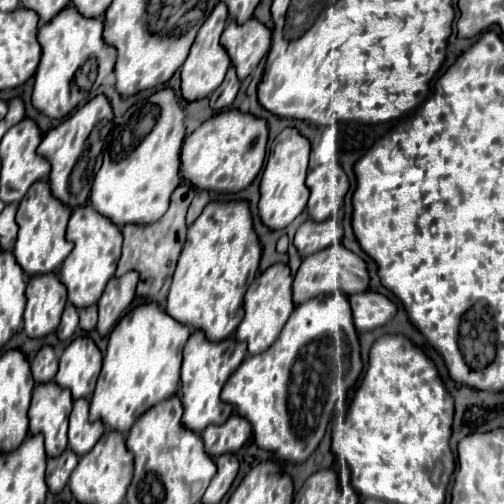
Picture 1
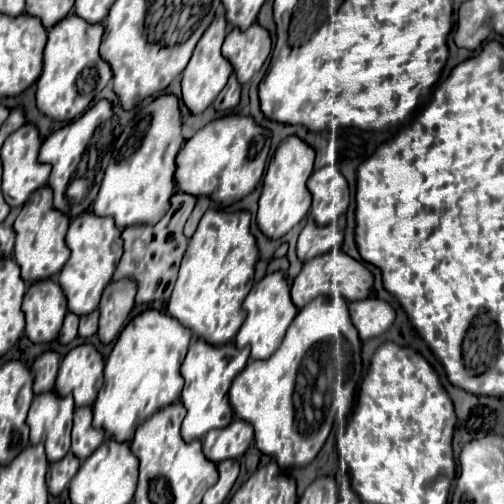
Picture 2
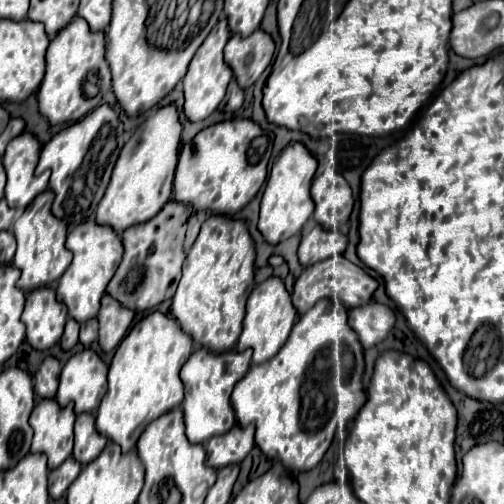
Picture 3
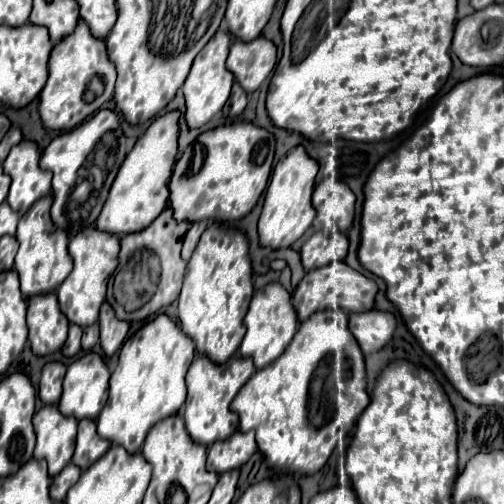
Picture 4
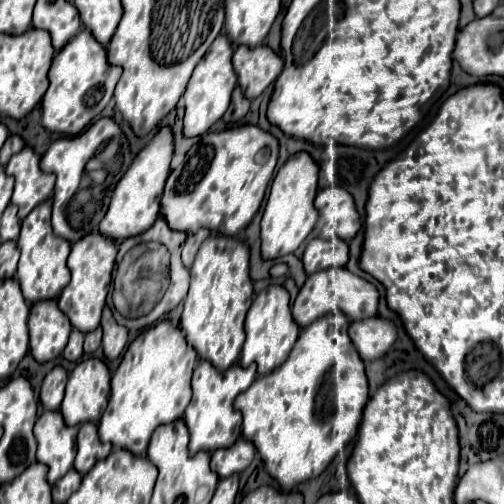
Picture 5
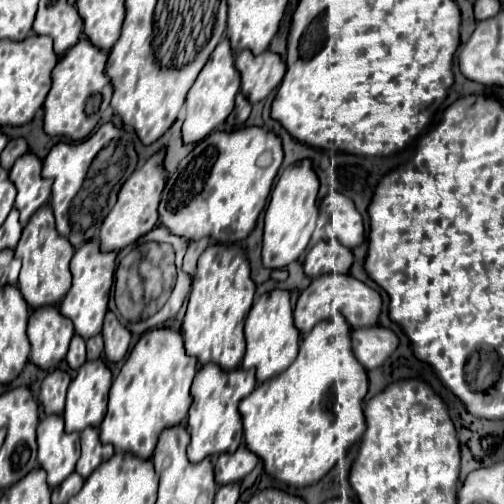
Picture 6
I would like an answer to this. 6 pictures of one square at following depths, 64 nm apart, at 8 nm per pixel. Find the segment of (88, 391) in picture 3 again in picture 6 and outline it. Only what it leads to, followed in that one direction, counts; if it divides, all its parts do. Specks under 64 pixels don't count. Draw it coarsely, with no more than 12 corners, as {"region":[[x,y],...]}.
{"region":[[86,362],[68,388],[68,432],[98,428],[112,372]]}

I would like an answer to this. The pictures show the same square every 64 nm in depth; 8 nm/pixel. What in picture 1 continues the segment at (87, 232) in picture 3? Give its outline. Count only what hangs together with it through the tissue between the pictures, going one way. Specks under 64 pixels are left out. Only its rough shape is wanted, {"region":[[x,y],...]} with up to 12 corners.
{"region":[[92,206],[76,208],[60,268],[68,302],[98,302],[122,234]]}

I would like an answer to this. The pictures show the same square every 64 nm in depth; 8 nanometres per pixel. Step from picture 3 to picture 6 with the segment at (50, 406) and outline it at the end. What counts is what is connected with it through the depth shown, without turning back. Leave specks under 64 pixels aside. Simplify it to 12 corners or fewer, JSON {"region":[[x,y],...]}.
{"region":[[62,416],[38,426],[38,464],[48,486],[74,472],[80,434]]}

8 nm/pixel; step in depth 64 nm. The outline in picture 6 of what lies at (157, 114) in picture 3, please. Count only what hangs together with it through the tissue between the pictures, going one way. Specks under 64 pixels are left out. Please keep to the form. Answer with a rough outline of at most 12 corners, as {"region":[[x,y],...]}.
{"region":[[154,154],[124,182],[98,234],[120,252],[158,224],[166,178]]}

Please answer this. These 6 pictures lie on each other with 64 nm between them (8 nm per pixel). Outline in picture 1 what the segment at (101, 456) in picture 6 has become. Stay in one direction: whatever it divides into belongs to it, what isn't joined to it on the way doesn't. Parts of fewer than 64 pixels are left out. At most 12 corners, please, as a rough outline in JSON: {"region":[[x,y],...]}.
{"region":[[74,400],[68,440],[78,456],[88,454],[104,434],[90,422],[88,400]]}

